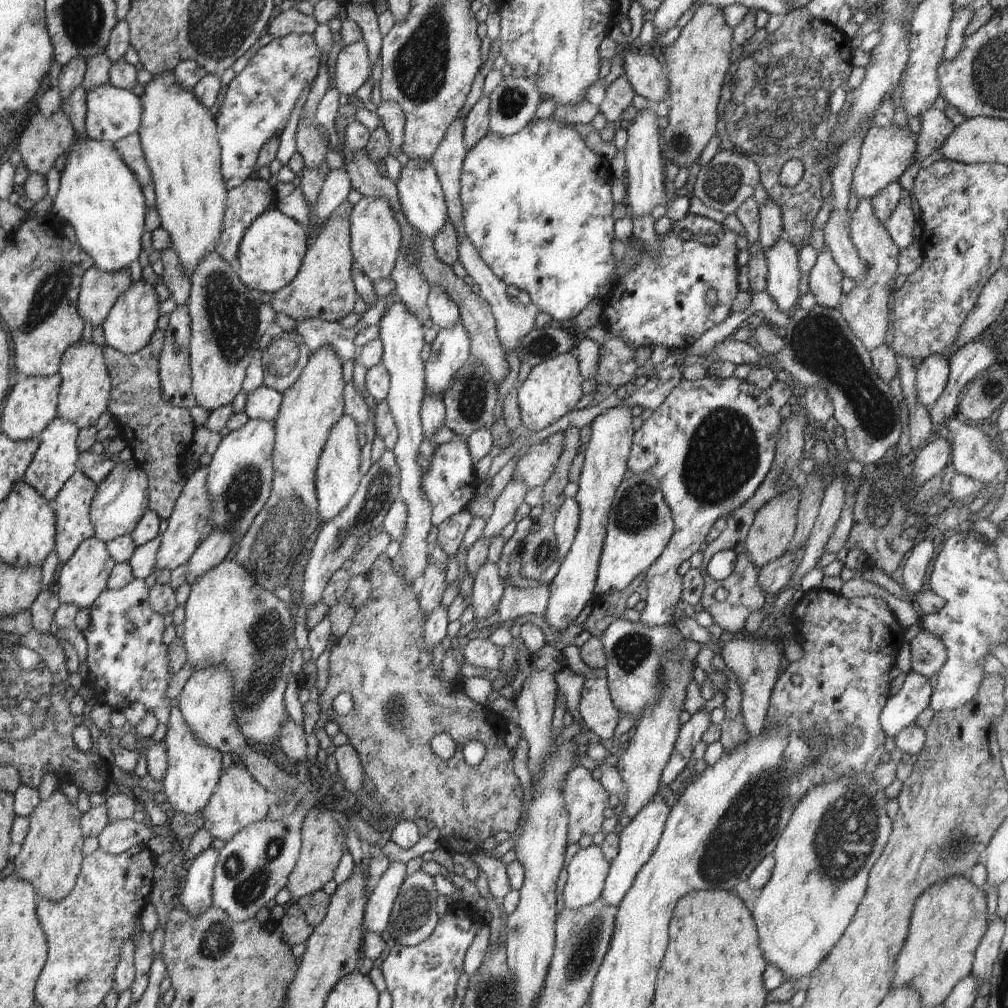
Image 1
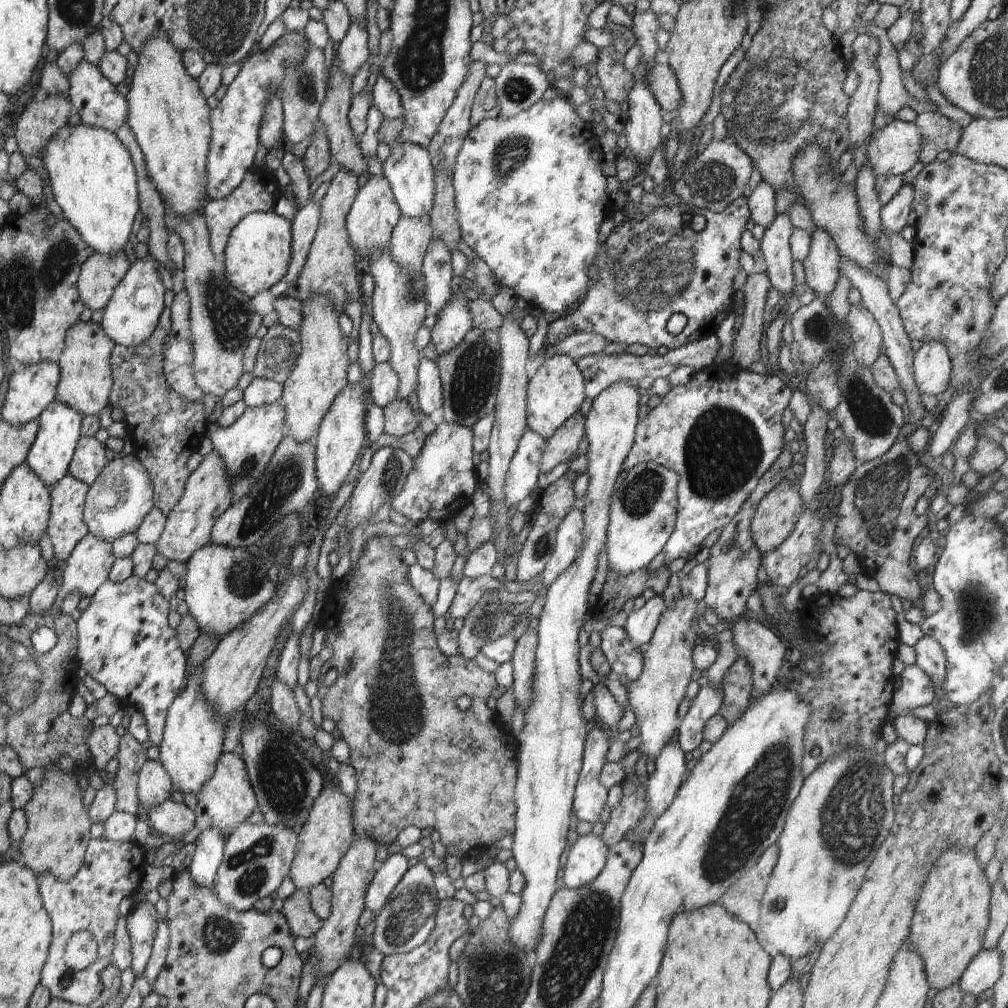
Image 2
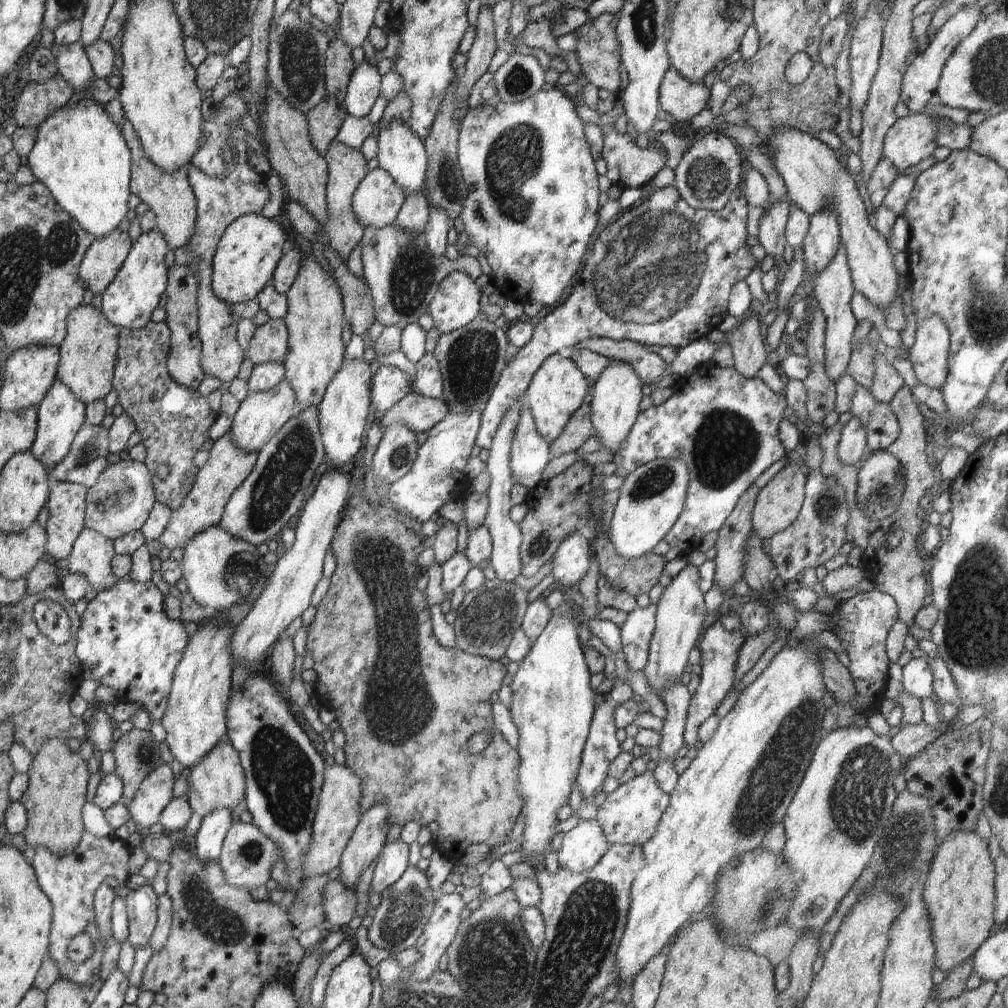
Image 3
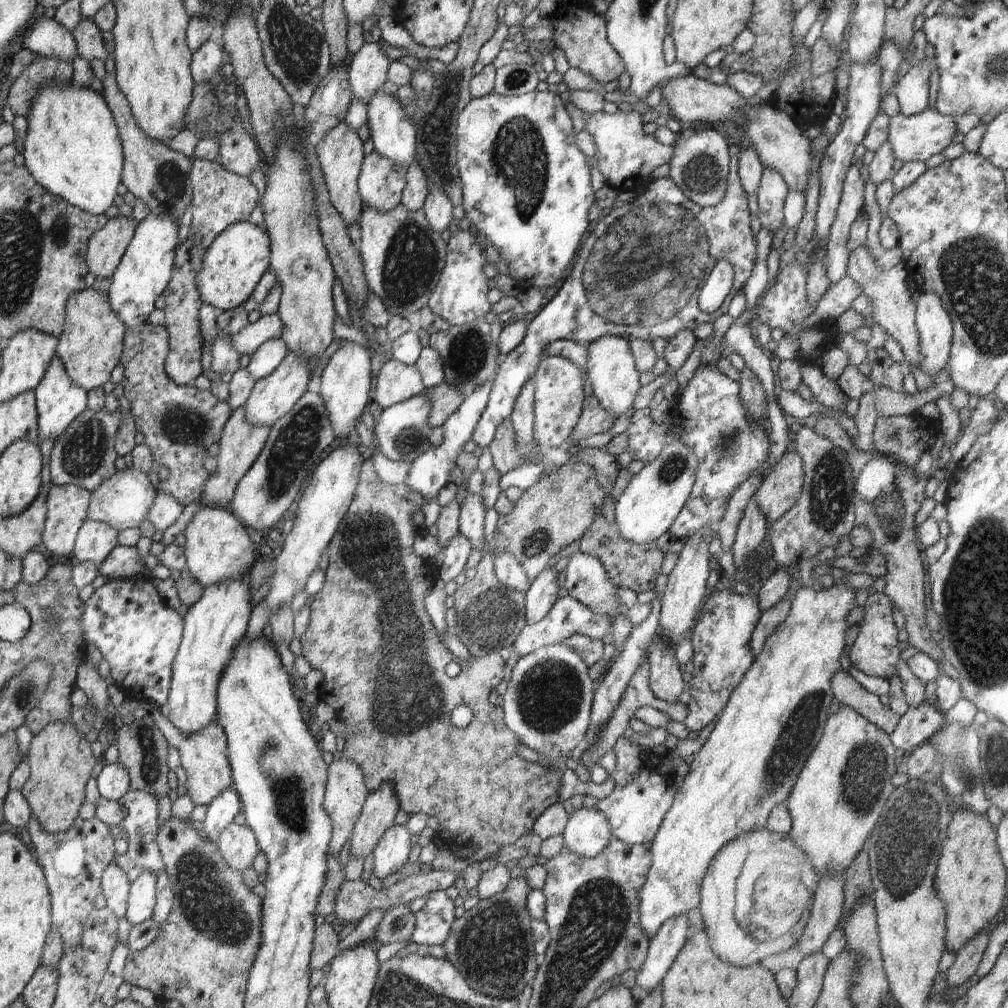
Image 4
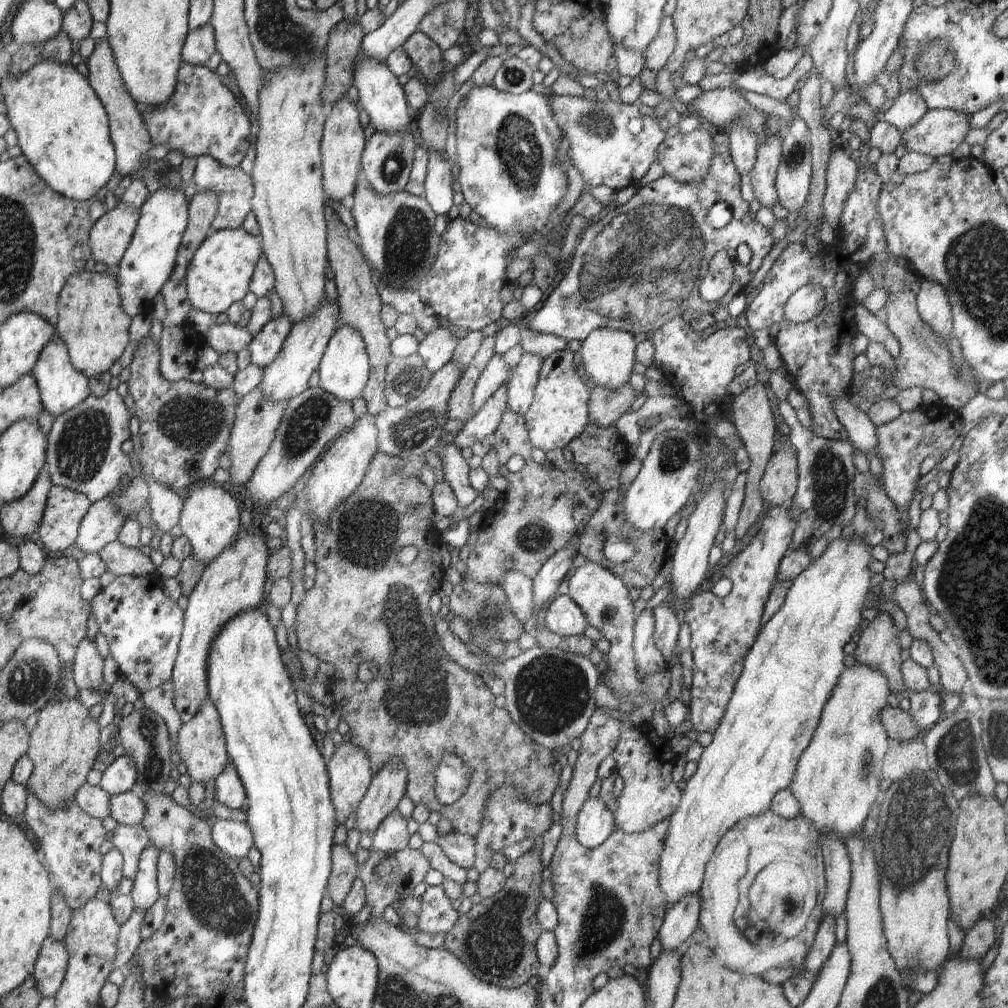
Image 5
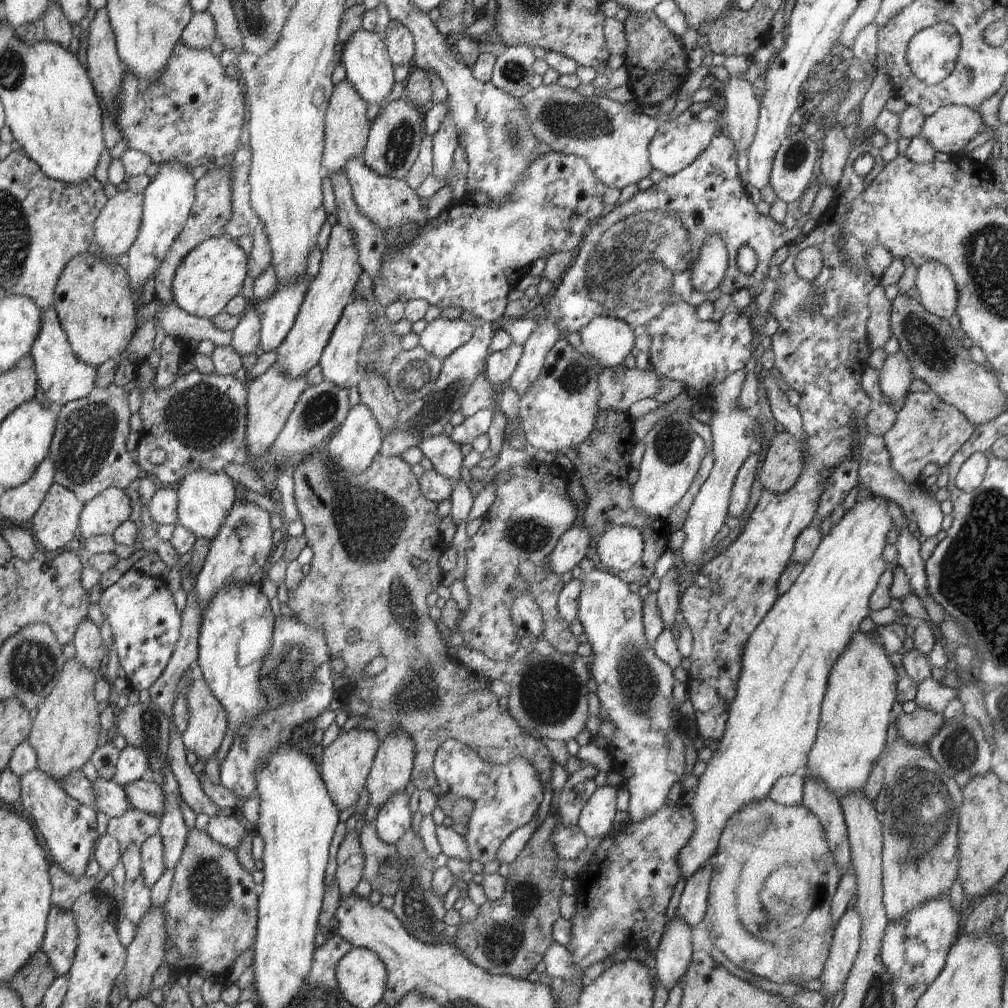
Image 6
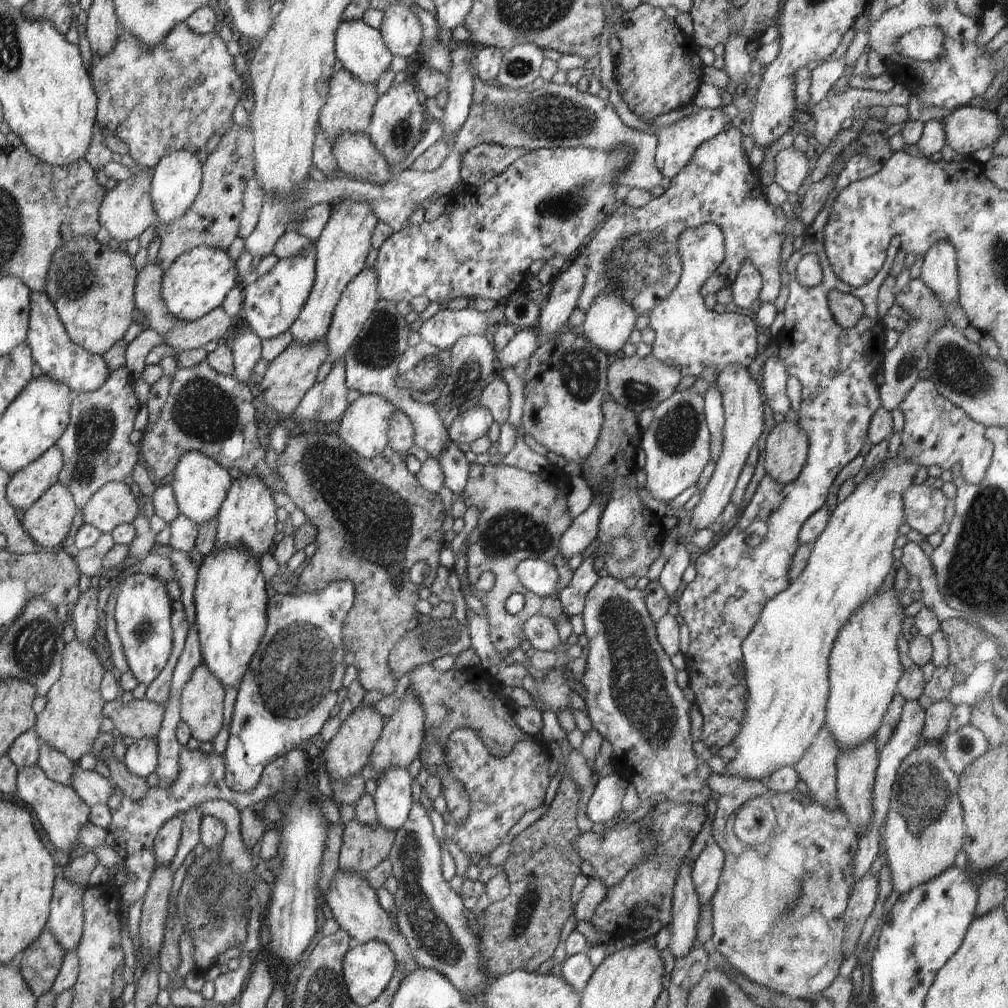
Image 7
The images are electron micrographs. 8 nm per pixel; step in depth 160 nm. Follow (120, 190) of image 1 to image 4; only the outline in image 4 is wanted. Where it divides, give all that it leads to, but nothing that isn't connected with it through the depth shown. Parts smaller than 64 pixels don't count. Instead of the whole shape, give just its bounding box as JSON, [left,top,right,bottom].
[23,82,124,215]

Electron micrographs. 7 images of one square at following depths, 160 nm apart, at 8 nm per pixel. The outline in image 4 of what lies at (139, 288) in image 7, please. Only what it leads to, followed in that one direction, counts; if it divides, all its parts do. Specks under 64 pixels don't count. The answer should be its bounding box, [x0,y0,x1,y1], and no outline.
[229,313,282,356]

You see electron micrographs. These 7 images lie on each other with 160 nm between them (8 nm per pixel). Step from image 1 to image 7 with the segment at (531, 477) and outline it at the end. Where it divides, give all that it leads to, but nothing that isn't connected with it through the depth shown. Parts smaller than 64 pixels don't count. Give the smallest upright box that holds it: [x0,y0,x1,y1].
[607,353,682,415]

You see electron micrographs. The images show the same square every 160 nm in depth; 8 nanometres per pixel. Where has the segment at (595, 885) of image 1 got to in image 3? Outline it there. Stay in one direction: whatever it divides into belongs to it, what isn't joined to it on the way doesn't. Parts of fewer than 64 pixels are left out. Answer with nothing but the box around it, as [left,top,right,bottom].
[558,819,608,873]

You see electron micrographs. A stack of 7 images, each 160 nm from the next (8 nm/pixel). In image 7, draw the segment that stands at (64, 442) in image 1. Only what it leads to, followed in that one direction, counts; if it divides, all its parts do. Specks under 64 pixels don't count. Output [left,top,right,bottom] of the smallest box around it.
[26,291,111,394]

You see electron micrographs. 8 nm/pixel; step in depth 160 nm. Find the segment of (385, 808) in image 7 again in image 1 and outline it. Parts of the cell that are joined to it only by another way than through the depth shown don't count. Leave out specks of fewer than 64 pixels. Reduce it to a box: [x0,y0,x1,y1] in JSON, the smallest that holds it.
[363,862,407,935]

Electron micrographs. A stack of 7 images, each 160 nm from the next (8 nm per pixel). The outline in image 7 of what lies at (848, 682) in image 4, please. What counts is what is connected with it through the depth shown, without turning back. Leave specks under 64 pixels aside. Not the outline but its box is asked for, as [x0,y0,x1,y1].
[921,699,955,743]

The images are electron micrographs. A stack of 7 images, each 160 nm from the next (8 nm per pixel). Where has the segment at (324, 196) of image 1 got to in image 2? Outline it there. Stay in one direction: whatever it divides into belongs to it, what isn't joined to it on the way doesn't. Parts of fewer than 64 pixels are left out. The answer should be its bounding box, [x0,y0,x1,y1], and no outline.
[269,200,321,297]

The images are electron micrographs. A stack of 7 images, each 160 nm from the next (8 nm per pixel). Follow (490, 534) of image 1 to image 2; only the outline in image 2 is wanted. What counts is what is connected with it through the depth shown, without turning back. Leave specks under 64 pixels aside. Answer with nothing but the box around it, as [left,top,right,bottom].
[504,428,547,507]

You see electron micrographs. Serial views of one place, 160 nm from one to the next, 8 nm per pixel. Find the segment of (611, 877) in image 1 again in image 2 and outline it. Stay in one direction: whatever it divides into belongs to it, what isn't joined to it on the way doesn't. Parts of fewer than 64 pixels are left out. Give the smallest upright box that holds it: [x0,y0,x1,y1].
[624,741,686,846]

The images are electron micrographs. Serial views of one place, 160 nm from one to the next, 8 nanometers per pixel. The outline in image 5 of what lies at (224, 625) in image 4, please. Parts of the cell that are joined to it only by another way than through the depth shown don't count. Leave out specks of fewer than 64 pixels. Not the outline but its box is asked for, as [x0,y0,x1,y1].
[171,524,270,723]

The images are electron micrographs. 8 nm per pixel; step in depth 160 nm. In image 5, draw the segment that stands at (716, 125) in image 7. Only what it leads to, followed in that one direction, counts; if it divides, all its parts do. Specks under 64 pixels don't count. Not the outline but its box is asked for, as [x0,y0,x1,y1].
[656,128,713,183]

